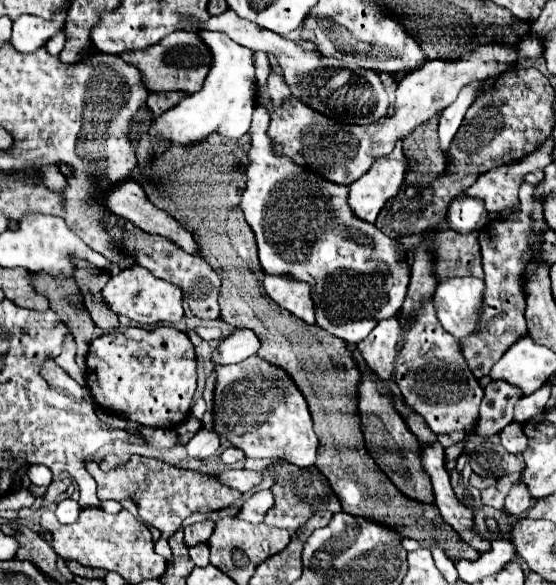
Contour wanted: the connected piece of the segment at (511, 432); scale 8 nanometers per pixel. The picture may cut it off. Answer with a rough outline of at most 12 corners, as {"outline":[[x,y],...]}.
{"outline":[[519,423],[499,433],[509,453],[523,453],[527,437]]}

